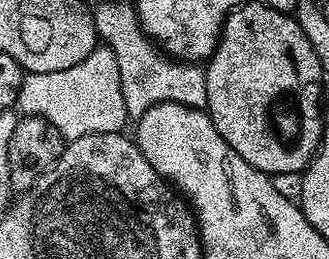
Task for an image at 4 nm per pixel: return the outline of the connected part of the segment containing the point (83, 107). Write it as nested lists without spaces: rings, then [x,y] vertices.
[[[97,45],[80,64],[58,72],[25,73],[16,97],[19,113],[45,118],[66,140],[91,134],[118,134],[130,122],[126,100],[122,100],[122,80],[118,80],[118,60],[106,45]]]

